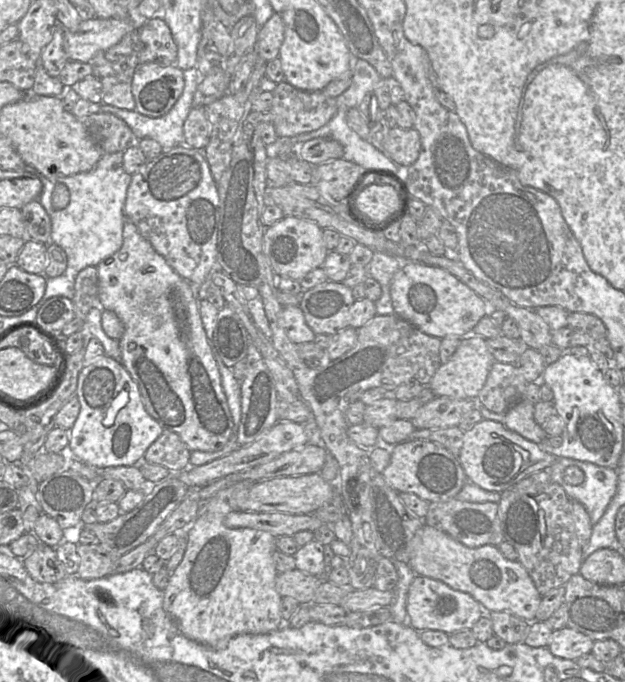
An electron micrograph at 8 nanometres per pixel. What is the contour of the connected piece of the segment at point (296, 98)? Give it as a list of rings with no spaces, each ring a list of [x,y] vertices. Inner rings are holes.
[[[283,81],[272,91],[273,100],[270,113],[278,138],[295,137],[313,132],[326,125],[336,114],[336,98],[323,94],[322,91],[303,91]]]

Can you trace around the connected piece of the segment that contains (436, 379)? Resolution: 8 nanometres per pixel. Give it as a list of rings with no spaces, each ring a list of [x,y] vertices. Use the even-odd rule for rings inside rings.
[[[482,336],[461,341],[456,352],[448,362],[441,364],[429,383],[436,397],[446,396],[455,399],[474,399],[484,387],[489,371],[495,362],[494,356]]]

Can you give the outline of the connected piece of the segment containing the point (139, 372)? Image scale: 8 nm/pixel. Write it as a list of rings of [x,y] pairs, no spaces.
[[[126,218],[122,247],[101,261],[97,270],[99,307],[114,312],[124,326],[119,340],[121,363],[138,385],[145,410],[164,429],[176,433],[191,452],[221,450],[231,437],[233,419],[192,284],[176,273]]]

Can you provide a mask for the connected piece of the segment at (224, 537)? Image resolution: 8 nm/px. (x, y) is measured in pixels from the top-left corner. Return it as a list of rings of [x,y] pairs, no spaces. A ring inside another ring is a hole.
[[[242,481],[236,483],[228,488],[217,492],[208,501],[203,502],[201,506],[201,513],[193,522],[193,528],[188,534],[187,547],[183,559],[176,570],[170,575],[168,585],[163,591],[163,609],[172,620],[178,631],[187,639],[213,650],[224,648],[234,637],[265,636],[279,631],[283,628],[284,625],[284,620],[281,616],[282,597],[279,595],[275,587],[276,577],[278,575],[273,559],[273,553],[276,550],[276,537],[266,531],[256,530],[252,528],[228,528],[224,524],[224,519],[229,513],[233,511],[239,511],[238,508],[240,508],[240,505],[246,500],[249,488],[253,483],[253,481]]]

